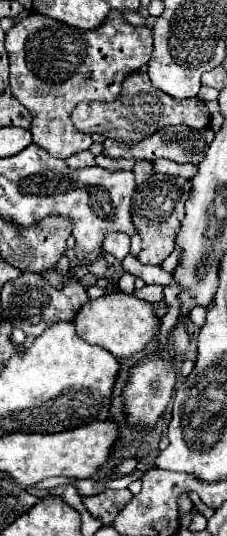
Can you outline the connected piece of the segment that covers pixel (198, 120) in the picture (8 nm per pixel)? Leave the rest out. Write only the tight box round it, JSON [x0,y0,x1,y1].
[71,71,209,143]

